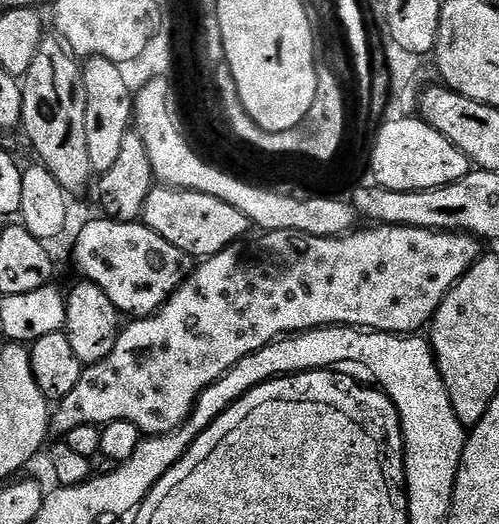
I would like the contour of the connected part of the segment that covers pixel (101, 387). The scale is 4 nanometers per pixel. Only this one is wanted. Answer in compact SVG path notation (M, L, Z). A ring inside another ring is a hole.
M373 225L370 231L354 230L348 235L339 235L335 239L327 237L315 237L298 231L271 231L264 236L265 251L273 259L282 259L285 264L282 267L260 267L257 263L248 263L245 259L237 259L236 250L220 251L211 258L198 262L192 268L191 274L181 288L169 296L159 311L153 315L146 315L144 319L133 319L122 326L121 334L115 341L115 349L103 361L90 363L82 370L79 377L79 385L67 393L56 404L51 415L51 427L58 436L64 437L71 433L71 429L79 429L79 425L91 425L96 423L104 425L111 421L131 421L141 430L142 436L170 435L175 429L179 429L189 420L193 413L193 406L197 399L211 384L219 381L233 368L243 357L263 349L268 343L286 335L300 335L303 331L314 331L316 327L355 327L367 331L386 331L388 335L411 335L420 332L420 327L432 324L433 314L439 309L439 305L447 297L447 293L460 279L465 276L467 269L483 254L482 244L474 236L452 231L428 231L427 229L415 229L414 227L386 227Z

